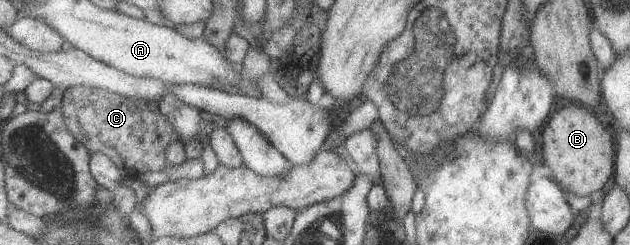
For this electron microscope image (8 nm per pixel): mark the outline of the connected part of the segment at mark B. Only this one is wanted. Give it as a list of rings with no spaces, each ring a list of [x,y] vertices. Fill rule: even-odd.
[[[562,103],[561,109],[552,113],[550,118],[546,119],[543,127],[540,129],[541,149],[537,155],[539,162],[545,163],[552,172],[552,177],[556,179],[557,184],[562,190],[572,193],[576,197],[584,195],[597,196],[606,181],[613,174],[614,143],[610,135],[602,128],[594,117],[590,109],[576,103]]]

